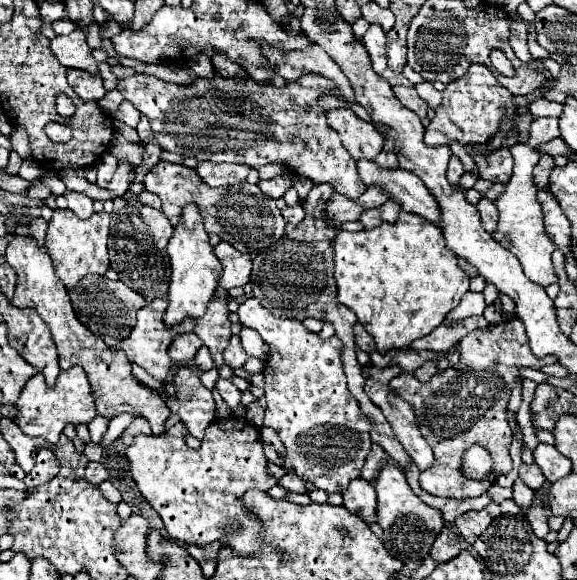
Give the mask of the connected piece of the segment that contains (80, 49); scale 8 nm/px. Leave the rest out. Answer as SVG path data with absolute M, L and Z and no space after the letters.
M75 29L65 37L51 39L51 51L57 55L61 65L71 69L85 69L89 73L97 73L97 61L91 57L91 49L87 45L85 31Z

